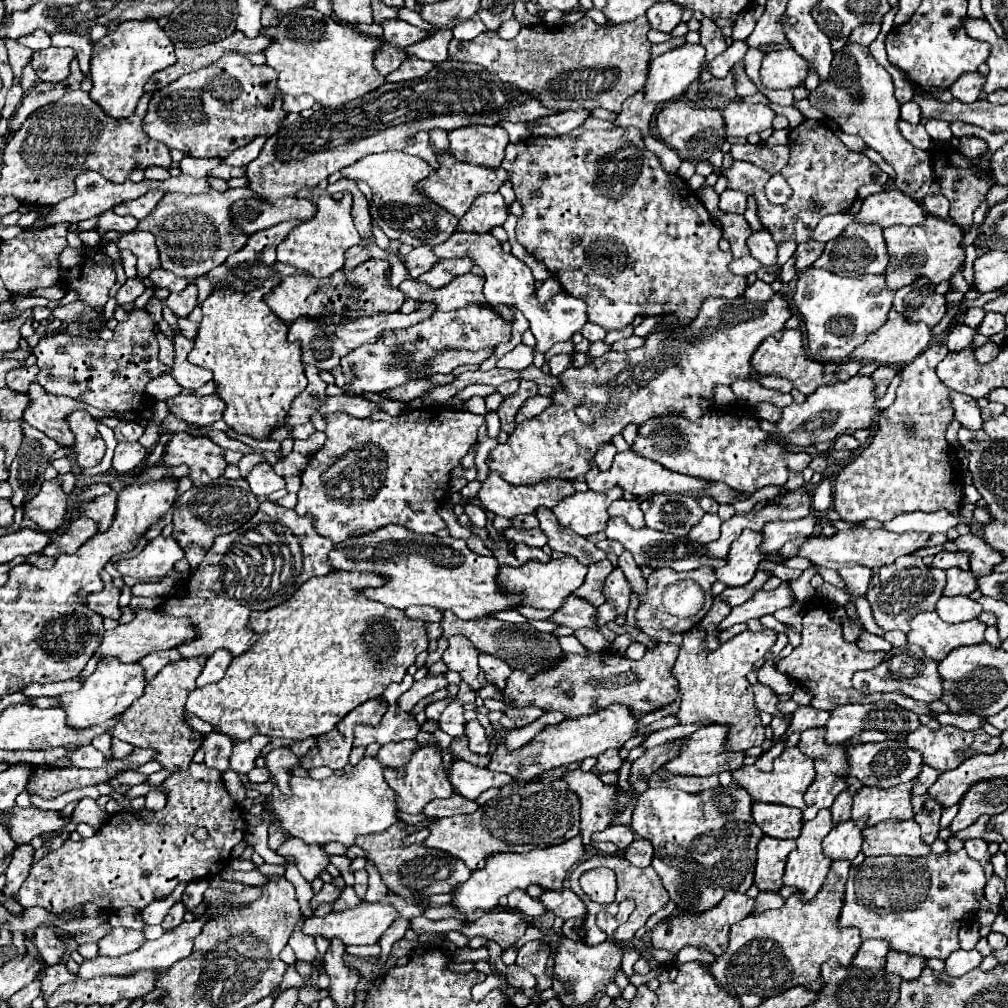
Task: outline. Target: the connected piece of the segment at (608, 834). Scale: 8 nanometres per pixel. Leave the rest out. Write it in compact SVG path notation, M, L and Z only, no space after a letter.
M612 825L612 827L596 833L594 839L598 839L598 841L612 841L620 849L624 849L624 847L628 847L634 841L634 831L628 825Z

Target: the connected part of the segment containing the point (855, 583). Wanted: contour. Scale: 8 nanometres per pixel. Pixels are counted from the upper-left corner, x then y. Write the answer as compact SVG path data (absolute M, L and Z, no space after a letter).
M856 565L856 567L844 567L838 571L838 575L842 577L842 581L846 583L846 591L852 595L852 597L862 597L866 595L866 589L868 589L868 583L870 583L870 575L872 571L862 567L862 565Z

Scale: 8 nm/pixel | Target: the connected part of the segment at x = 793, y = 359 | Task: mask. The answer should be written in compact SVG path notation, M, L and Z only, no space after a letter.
M784 329L780 339L768 337L766 341L762 341L762 345L758 345L758 349L754 351L752 359L752 369L760 375L778 375L778 377L786 377L788 381L792 381L794 389L798 389L804 395L814 393L820 385L832 385L838 381L846 381L850 377L854 377L862 363L860 361L838 361L838 363L820 363L814 359L808 359L804 347L802 347L802 333L798 329Z

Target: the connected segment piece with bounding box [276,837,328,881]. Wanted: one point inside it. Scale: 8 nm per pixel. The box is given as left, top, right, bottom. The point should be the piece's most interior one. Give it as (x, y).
(311, 859)

